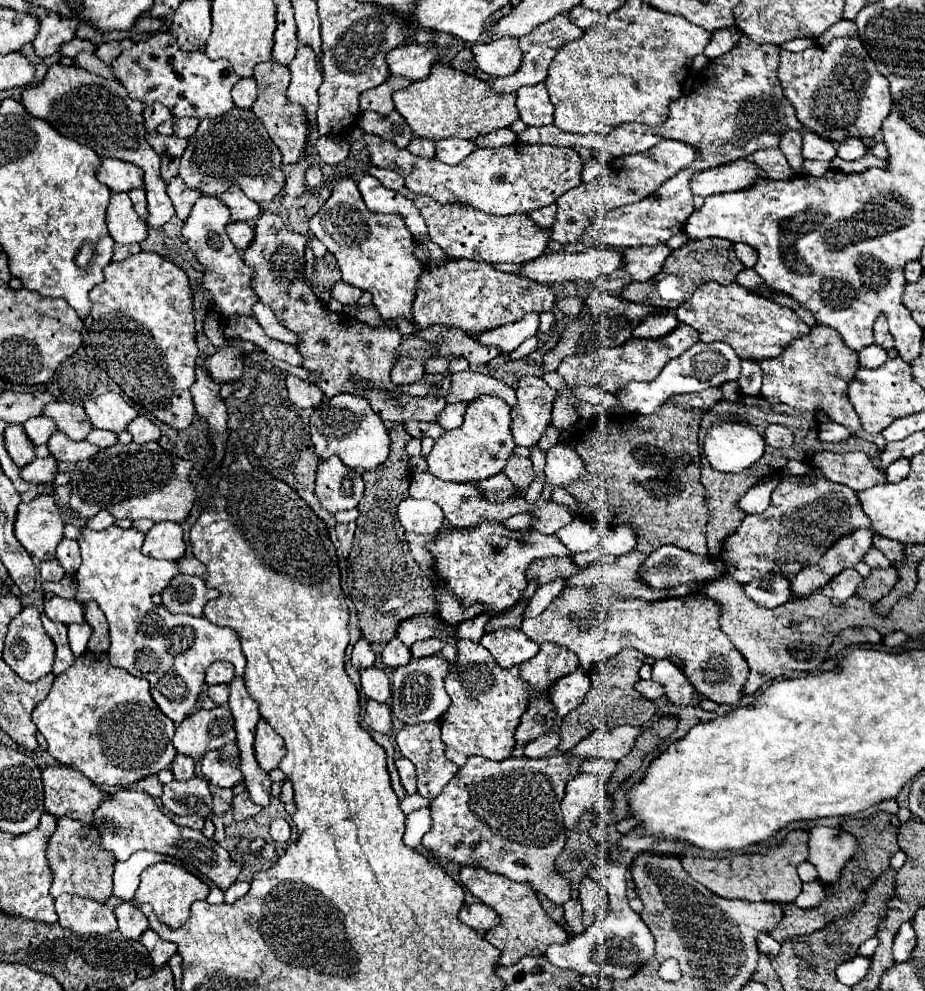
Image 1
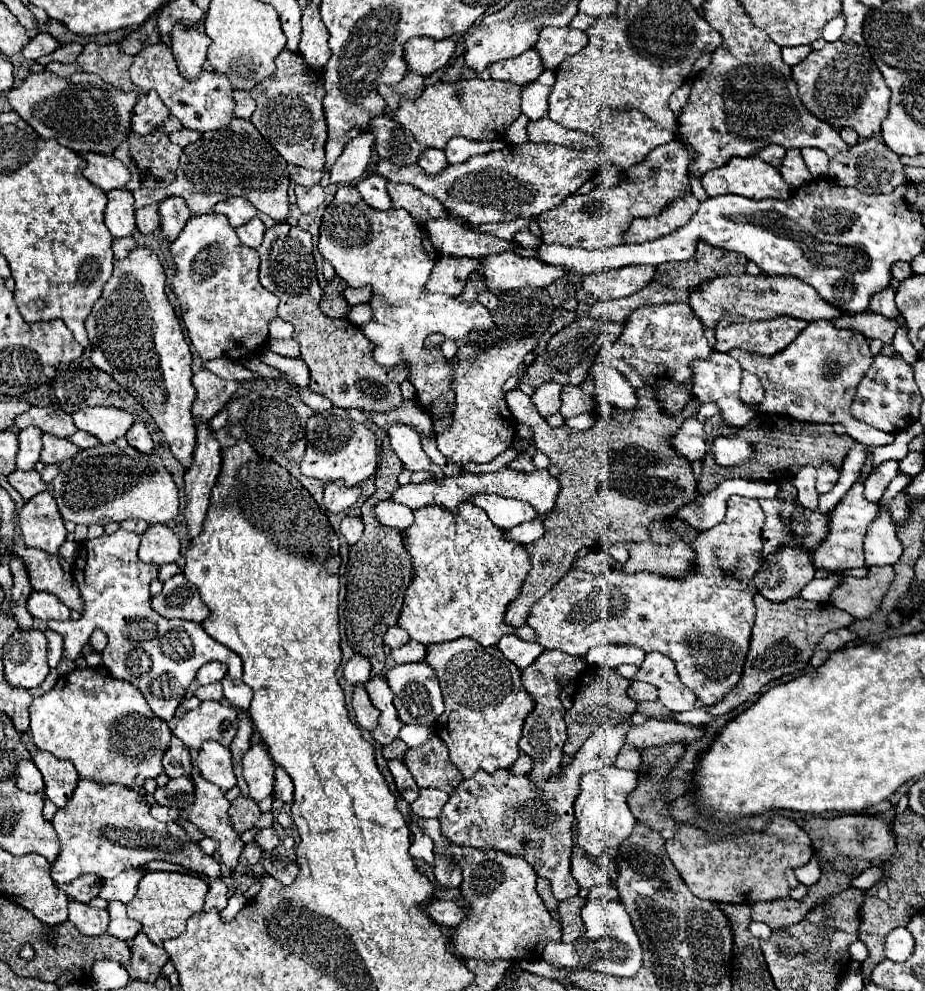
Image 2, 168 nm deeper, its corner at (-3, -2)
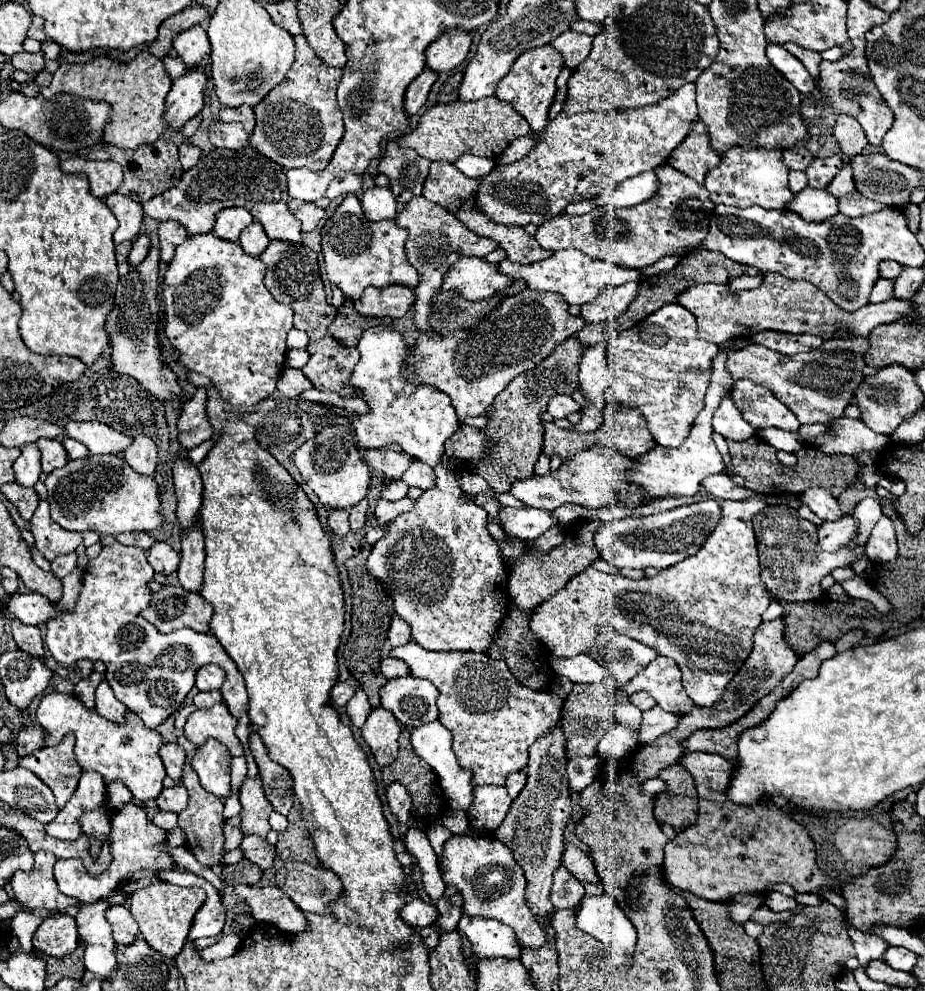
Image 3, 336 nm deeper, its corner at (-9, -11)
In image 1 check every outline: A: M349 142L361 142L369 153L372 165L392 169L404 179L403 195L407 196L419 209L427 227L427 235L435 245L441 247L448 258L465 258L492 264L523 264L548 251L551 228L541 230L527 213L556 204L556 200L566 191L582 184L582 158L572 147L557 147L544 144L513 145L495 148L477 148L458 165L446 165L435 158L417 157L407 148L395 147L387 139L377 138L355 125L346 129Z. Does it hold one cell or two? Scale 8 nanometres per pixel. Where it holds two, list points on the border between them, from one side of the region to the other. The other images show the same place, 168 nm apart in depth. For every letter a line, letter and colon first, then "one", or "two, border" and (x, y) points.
A: two, border (405, 190), (417, 194), (426, 194), (442, 203), (466, 202), (492, 214), (526, 214)

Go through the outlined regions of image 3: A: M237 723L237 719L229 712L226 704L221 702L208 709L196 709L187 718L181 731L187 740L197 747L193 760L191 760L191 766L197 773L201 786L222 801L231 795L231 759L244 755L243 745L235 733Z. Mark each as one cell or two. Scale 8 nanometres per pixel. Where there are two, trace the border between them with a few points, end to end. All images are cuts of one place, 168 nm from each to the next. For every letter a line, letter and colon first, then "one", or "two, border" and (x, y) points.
A: two, border (197, 748), (208, 738), (212, 737), (222, 743), (232, 756)

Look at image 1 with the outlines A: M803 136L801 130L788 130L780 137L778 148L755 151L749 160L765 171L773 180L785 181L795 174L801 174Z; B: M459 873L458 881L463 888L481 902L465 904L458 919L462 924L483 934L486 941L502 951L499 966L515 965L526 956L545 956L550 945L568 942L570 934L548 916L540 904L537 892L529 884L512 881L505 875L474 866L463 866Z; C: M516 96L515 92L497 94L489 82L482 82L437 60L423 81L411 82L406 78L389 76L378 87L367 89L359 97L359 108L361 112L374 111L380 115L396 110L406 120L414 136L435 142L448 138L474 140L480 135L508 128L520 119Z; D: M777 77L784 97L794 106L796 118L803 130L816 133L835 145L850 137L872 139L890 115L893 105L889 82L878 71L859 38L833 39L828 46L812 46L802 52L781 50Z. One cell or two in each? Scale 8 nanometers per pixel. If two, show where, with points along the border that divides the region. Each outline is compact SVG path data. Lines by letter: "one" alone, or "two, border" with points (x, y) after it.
A: two, border (776, 148), (785, 156), (794, 174)
B: two, border (481, 902), (489, 906), (500, 918), (500, 922), (484, 935)
C: two, border (411, 83), (397, 89), (391, 95), (395, 109)
D: one

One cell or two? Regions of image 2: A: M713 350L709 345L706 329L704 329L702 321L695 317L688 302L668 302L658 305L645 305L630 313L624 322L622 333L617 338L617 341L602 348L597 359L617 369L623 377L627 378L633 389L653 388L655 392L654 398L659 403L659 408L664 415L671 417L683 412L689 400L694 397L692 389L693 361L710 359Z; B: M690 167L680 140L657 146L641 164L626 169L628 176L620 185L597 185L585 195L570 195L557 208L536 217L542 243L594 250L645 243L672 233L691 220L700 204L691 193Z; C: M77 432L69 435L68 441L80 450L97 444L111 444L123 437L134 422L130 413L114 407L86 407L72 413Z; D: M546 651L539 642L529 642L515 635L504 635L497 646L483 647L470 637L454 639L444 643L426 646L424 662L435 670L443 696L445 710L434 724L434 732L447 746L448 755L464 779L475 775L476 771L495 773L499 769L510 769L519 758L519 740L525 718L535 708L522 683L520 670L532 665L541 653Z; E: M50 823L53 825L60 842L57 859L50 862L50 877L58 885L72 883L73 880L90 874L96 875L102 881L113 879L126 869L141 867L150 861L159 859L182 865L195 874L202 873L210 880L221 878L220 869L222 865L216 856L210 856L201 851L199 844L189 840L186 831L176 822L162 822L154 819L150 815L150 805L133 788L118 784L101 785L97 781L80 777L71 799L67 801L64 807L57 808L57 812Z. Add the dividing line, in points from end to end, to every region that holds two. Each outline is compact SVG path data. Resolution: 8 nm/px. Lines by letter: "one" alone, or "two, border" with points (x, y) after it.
A: one
B: two, border (690, 193), (684, 193), (658, 214), (637, 217), (623, 234), (626, 243)
C: two, border (78, 430), (80, 429), (92, 434), (100, 443)
D: two, border (497, 646), (508, 659), (519, 670)
E: one

